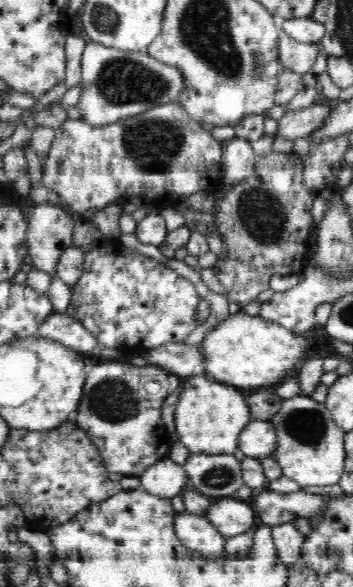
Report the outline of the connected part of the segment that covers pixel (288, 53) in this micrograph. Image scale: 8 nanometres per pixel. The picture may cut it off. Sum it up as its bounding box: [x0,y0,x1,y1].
[279,28,320,74]

